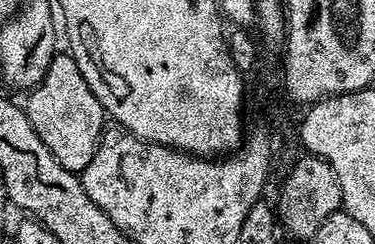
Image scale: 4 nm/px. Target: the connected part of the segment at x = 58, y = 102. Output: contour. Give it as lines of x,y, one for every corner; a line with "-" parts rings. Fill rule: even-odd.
54,54
43,80
28,91
26,98
29,99
23,102
23,109
31,128
35,128
35,136
47,144
47,152
51,152
63,168
80,175
87,164
91,164
98,146
102,145
101,129
107,123
107,115
87,80
83,80
83,72
79,72
72,54

